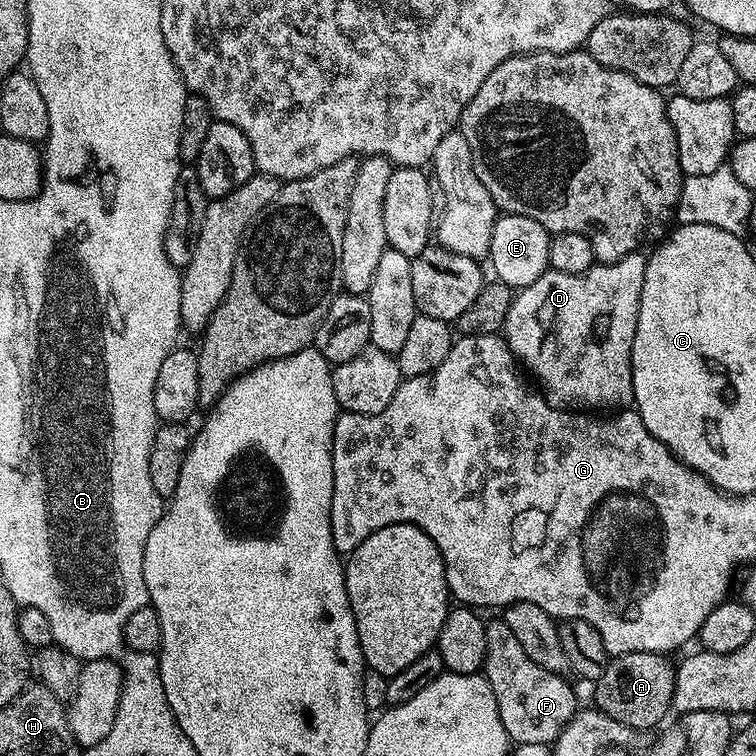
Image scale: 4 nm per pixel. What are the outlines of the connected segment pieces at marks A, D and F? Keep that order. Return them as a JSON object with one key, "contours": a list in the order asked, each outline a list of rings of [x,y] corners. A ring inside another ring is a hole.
{"contours":[[[[627,652],[611,657],[606,670],[594,682],[595,707],[628,728],[645,730],[665,723],[664,715],[672,708],[676,664],[658,652]]],[[[638,251],[613,264],[597,262],[582,274],[562,274],[549,270],[538,278],[538,282],[519,289],[513,295],[502,335],[517,361],[531,373],[534,380],[536,375],[535,383],[550,406],[569,410],[624,410],[633,403],[632,347],[647,265],[645,253]]],[[[489,619],[487,626],[482,674],[490,682],[509,741],[513,745],[526,742],[551,745],[578,711],[575,690],[567,684],[564,676],[538,666],[538,662],[534,662],[534,658],[522,650],[518,638],[514,638],[504,619]]]]}

